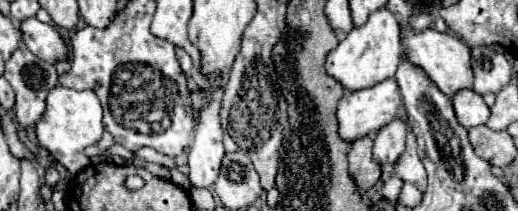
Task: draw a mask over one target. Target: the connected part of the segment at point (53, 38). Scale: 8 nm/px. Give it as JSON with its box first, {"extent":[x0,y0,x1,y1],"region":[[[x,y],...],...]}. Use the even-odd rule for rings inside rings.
{"extent":[20,17,68,65],"region":[[[32,17],[32,19],[26,19],[20,23],[20,31],[22,31],[22,39],[24,39],[26,47],[36,57],[40,57],[52,65],[68,59],[68,47],[52,25],[40,23],[36,17]]]}

